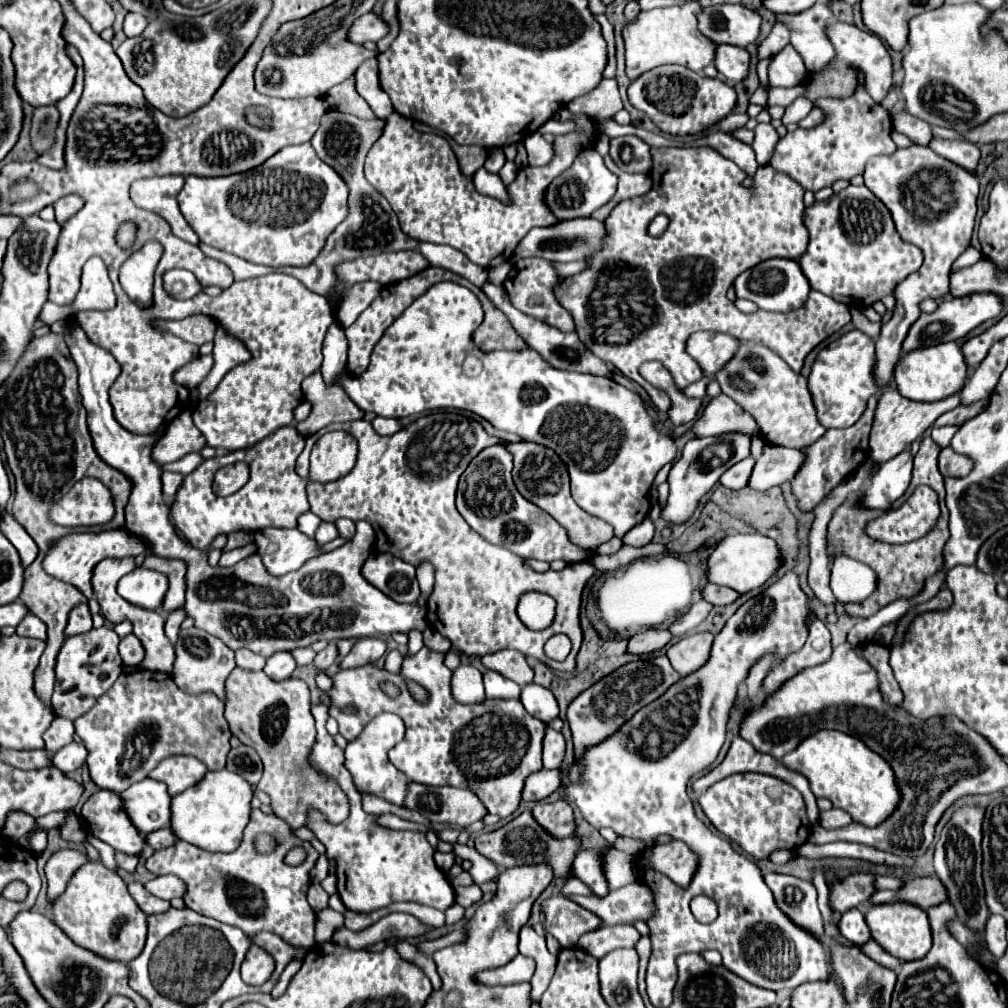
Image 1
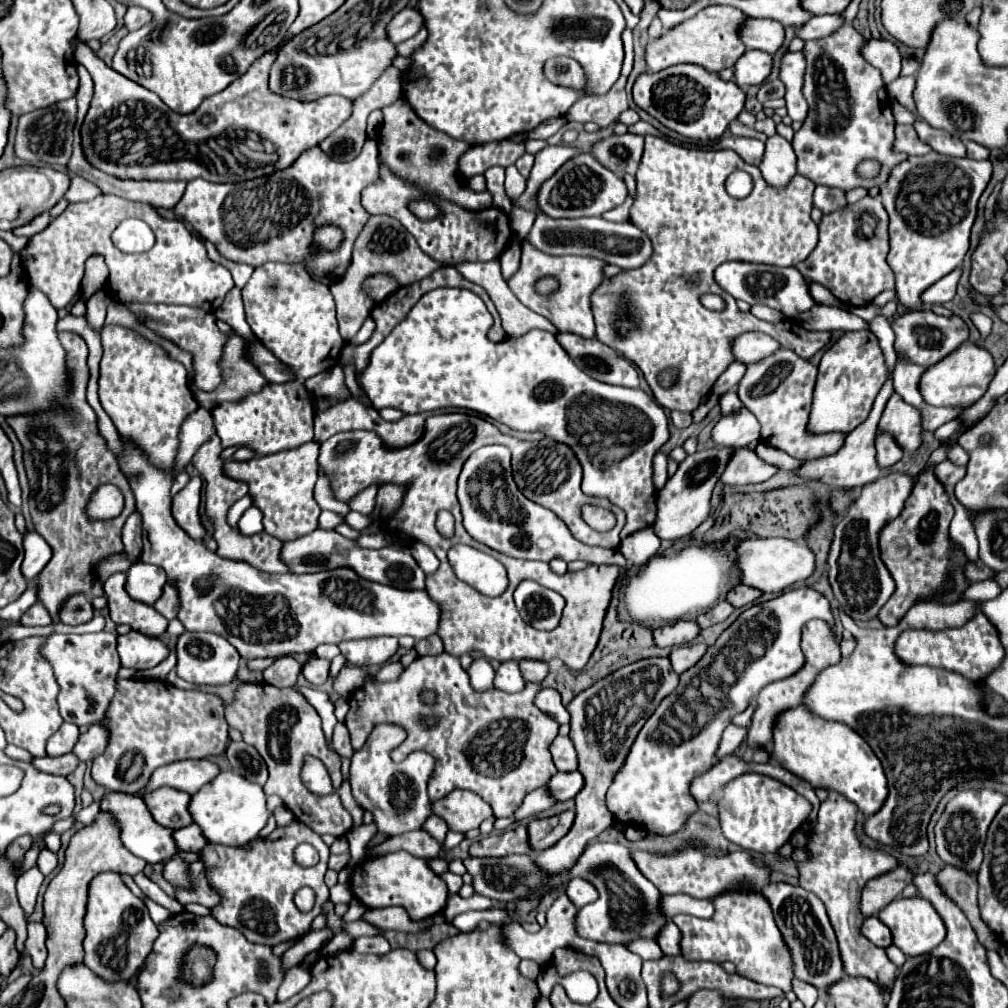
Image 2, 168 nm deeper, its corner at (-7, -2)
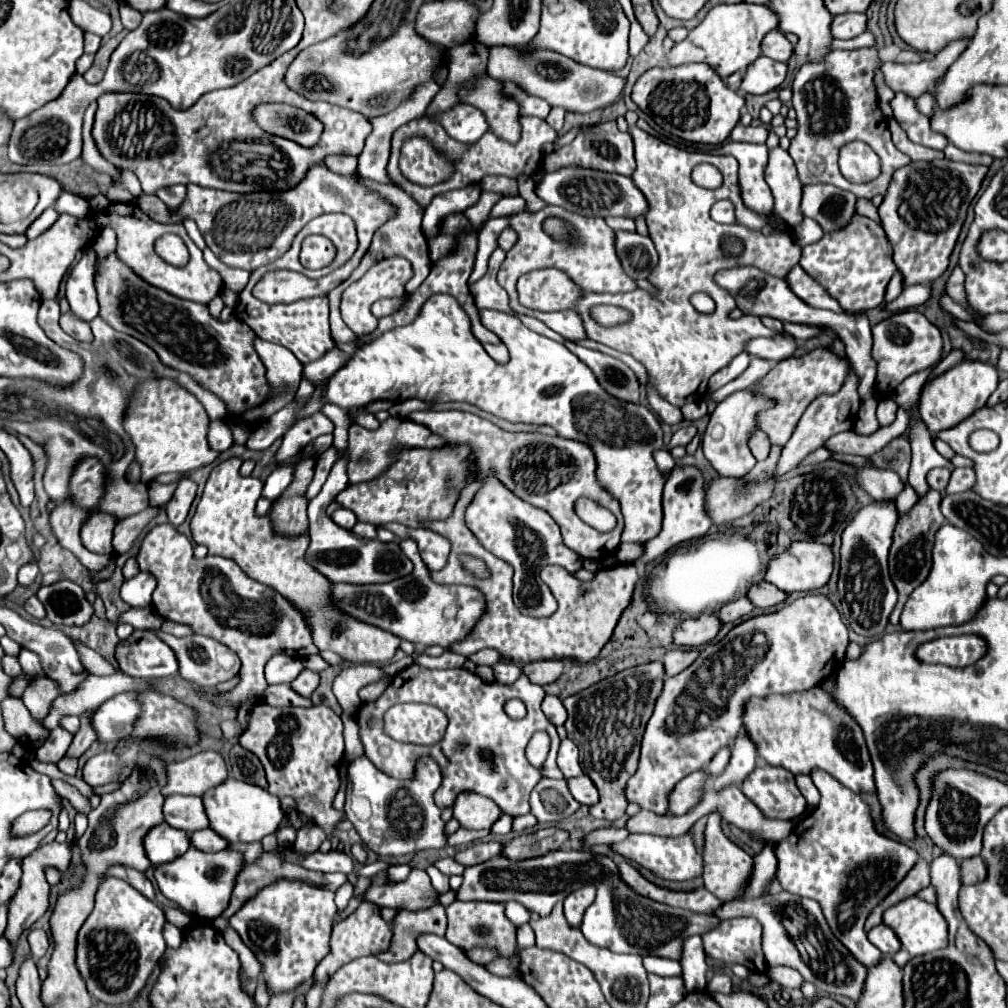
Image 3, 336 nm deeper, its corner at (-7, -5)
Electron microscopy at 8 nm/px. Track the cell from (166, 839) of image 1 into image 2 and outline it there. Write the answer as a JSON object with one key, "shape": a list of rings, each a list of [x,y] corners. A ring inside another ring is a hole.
{"shape":[[[189,824],[189,826],[185,826],[185,828],[175,830],[175,832],[173,832],[173,840],[175,840],[177,848],[183,850],[183,852],[199,852],[201,846],[207,844],[197,824]]]}

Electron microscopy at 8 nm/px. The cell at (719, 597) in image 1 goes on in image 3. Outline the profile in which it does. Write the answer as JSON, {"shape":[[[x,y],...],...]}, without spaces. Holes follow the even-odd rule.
{"shape":[[[767,581],[763,583],[757,583],[749,589],[747,597],[753,601],[755,607],[761,607],[761,609],[767,609],[767,607],[775,607],[779,603],[783,603],[787,599],[787,593],[777,589],[775,585],[769,585]]]}

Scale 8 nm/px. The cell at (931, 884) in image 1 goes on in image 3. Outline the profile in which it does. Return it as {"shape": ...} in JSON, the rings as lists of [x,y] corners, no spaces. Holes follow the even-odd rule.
{"shape":[[[981,855],[965,859],[961,863],[961,875],[963,875],[963,885],[973,885],[973,883],[981,883],[987,877],[987,867]]]}

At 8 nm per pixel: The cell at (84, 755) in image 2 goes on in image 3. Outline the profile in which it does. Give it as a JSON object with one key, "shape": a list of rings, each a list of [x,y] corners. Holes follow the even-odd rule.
{"shape":[[[125,691],[107,699],[93,713],[93,729],[97,729],[97,737],[103,743],[117,743],[121,737],[133,731],[133,723],[139,719],[139,715],[139,695],[135,691]]]}

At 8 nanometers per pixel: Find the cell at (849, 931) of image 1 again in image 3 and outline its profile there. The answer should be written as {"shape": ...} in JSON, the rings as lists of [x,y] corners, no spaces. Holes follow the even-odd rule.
{"shape":[[[881,923],[869,931],[869,941],[875,947],[879,947],[883,955],[895,955],[901,949],[901,941],[893,933],[893,929],[887,927],[885,923]]]}

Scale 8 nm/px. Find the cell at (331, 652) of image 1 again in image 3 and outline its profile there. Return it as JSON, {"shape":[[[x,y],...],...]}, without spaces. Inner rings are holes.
{"shape":[[[305,669],[293,683],[291,683],[291,689],[303,697],[309,697],[319,685],[319,675],[315,671],[309,671]]]}

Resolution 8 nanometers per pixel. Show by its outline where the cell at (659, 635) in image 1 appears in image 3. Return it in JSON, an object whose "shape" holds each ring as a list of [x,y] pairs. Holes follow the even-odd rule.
{"shape":[[[699,615],[697,619],[685,619],[675,627],[675,645],[703,645],[717,637],[721,621],[717,615]]]}

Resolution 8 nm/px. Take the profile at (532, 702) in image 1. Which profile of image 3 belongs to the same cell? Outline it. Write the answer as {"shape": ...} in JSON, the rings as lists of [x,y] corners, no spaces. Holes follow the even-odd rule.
{"shape":[[[547,695],[547,697],[543,699],[543,713],[545,713],[547,719],[549,719],[553,725],[557,725],[557,727],[567,721],[567,711],[565,711],[561,699],[555,697],[555,695]]]}

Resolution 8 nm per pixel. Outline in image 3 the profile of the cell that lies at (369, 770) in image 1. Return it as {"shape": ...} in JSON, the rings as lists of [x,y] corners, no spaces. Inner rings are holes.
{"shape":[[[359,757],[349,765],[349,799],[355,801],[355,797],[365,799],[369,803],[369,813],[359,817],[359,811],[353,809],[353,801],[347,801],[345,805],[345,813],[347,819],[353,823],[355,831],[359,833],[361,841],[377,855],[383,857],[399,857],[399,855],[409,855],[409,853],[417,853],[423,849],[441,849],[447,845],[447,833],[445,833],[445,823],[441,821],[441,809],[435,805],[433,801],[433,793],[441,783],[441,773],[437,769],[437,763],[429,761],[429,757],[425,761],[419,761],[419,769],[415,773],[415,779],[393,779],[385,773],[381,773],[367,757]]]}

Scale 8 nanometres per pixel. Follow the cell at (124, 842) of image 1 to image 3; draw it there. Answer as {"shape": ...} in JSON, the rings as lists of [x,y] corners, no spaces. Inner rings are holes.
{"shape":[[[167,823],[153,827],[145,837],[145,851],[153,865],[169,863],[181,857],[191,847],[191,837],[187,831],[175,829]]]}

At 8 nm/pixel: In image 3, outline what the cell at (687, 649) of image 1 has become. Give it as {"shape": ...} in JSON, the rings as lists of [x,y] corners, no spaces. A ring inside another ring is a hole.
{"shape":[[[669,649],[663,657],[663,667],[665,667],[665,673],[671,677],[671,675],[677,675],[681,673],[683,669],[687,669],[695,659],[697,659],[697,651],[695,649],[689,649],[689,651],[679,651],[679,649]]]}

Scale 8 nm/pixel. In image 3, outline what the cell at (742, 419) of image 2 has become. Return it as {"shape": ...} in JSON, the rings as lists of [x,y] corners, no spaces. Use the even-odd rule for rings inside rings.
{"shape":[[[757,429],[757,431],[753,433],[751,441],[749,441],[749,449],[753,451],[753,457],[755,457],[757,461],[767,459],[767,455],[769,455],[769,447],[771,447],[769,437],[767,437],[761,429]]]}

